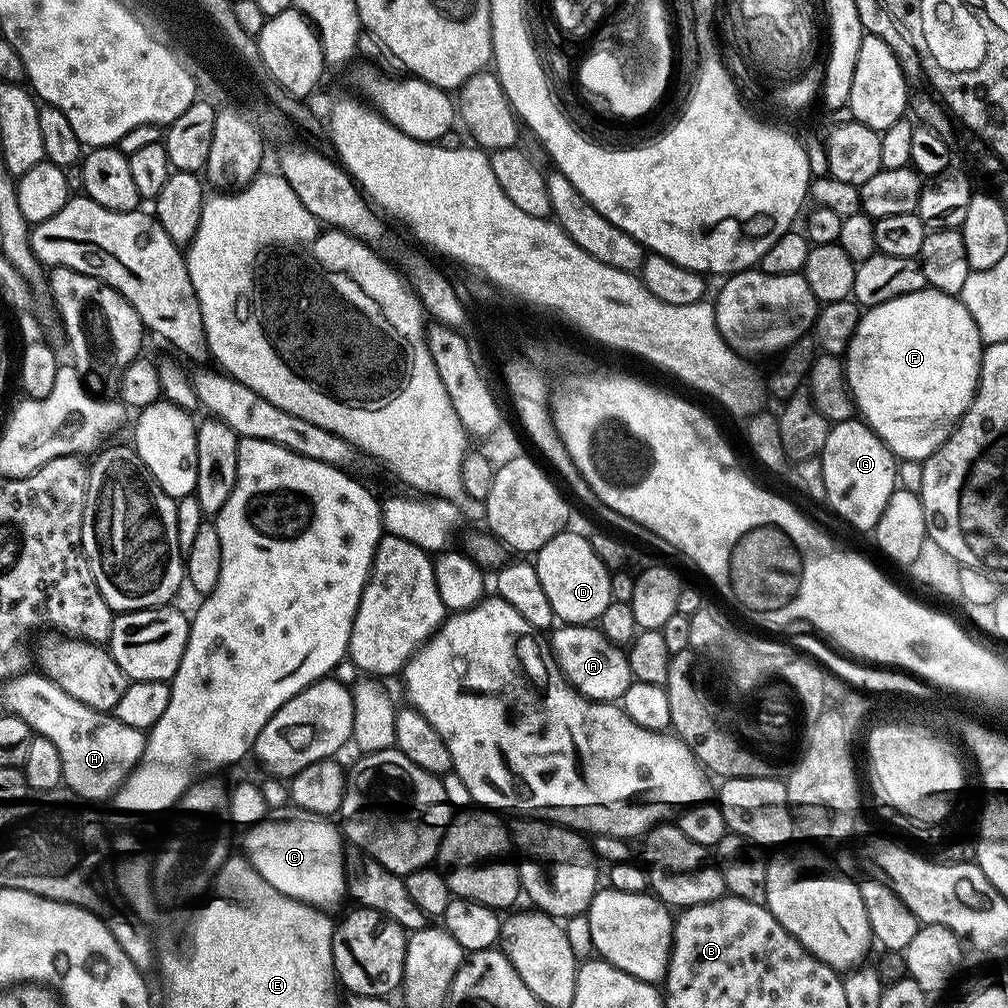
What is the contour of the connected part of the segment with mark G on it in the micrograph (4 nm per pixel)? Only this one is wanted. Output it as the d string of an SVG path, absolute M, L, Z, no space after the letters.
M853 418L833 423L828 429L826 446L818 457L822 466L823 495L828 495L828 504L848 524L871 533L886 502L890 502L898 487L896 481L897 457L892 455L879 436L863 419Z

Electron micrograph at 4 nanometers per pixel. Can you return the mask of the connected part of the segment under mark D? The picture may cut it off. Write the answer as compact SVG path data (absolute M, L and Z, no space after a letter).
M565 530L550 538L550 542L535 553L534 567L542 590L546 590L546 598L550 598L550 606L554 606L557 621L568 626L588 626L599 621L613 602L610 569L594 554L587 535L579 536L572 531Z

